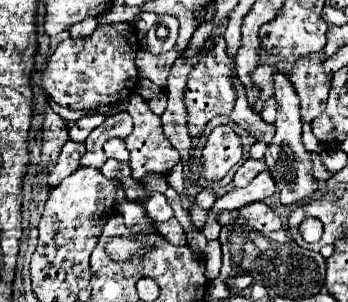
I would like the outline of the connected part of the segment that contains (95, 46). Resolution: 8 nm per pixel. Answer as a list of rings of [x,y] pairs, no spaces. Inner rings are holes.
[[[129,23],[97,25],[89,37],[67,37],[57,45],[43,71],[43,89],[57,103],[71,109],[95,109],[99,105],[117,105],[127,99],[139,81],[135,55],[139,39],[135,27]]]

